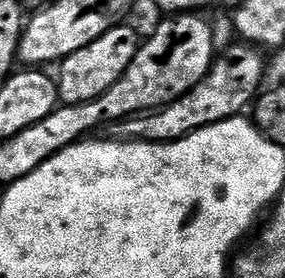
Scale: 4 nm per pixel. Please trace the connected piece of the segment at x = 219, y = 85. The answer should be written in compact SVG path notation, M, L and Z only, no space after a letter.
M234 41L225 48L226 51L215 58L210 72L200 80L188 93L176 101L167 103L161 109L132 115L129 119L120 119L109 124L113 138L118 141L141 141L143 143L170 143L173 139L183 139L202 127L232 119L243 114L242 111L257 100L263 90L262 78L266 75L266 59L261 50L253 43Z

